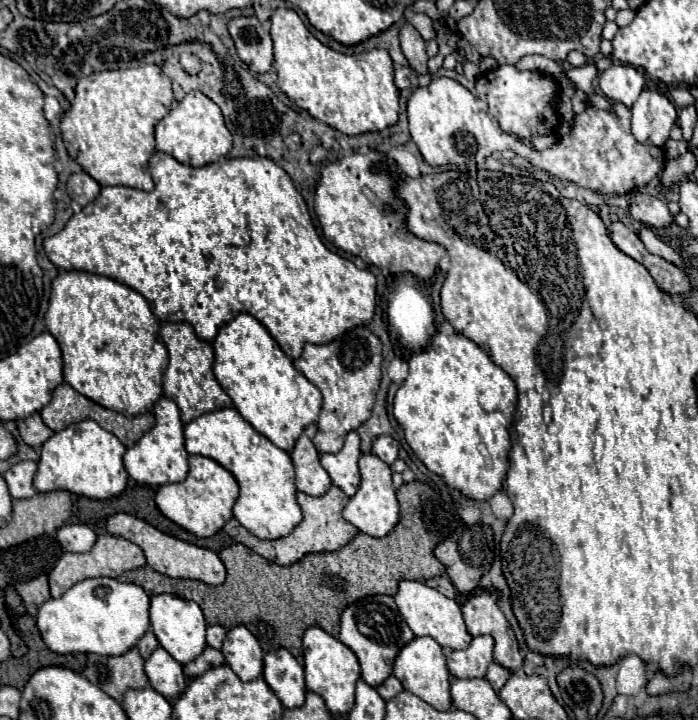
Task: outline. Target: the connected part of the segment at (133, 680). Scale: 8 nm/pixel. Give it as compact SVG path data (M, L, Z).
M136 648L128 650L122 656L88 654L84 676L118 702L124 698L124 692L130 688L134 690L148 688L144 658Z

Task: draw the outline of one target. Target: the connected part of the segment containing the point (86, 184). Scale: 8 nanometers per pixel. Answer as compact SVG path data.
M78 172L68 178L68 196L76 200L80 206L90 204L98 196L98 192L100 192L100 184L86 172Z

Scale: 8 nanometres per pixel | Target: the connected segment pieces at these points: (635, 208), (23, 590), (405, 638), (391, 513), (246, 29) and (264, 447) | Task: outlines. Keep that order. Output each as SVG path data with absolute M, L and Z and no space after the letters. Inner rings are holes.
M634 192L628 200L630 214L640 220L642 224L648 224L652 228L670 228L674 224L674 216L670 214L668 206L664 200L644 194L644 192Z
M38 576L30 582L24 582L24 584L18 584L16 586L18 594L22 596L24 600L24 606L30 614L36 614L38 608L50 600L50 590L48 590L48 578L46 576Z
M368 596L350 604L340 618L340 636L338 636L356 656L362 668L362 680L370 686L380 686L390 674L398 652L414 638L412 630L404 622L402 614L392 596Z
M362 454L358 464L360 464L360 474L362 474L360 488L350 498L342 514L360 532L374 536L374 538L382 538L398 524L398 500L396 500L396 490L392 486L392 470L376 454Z
M236 16L228 20L228 32L236 44L238 56L256 74L270 70L272 58L272 38L266 26L256 16Z
M224 408L202 414L184 428L186 450L216 460L230 470L238 484L240 496L234 506L234 518L262 540L276 540L288 536L302 520L300 506L296 502L294 466L288 452L274 446L266 436L258 434L236 408Z

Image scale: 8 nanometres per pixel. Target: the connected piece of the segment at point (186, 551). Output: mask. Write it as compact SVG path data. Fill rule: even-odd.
M114 514L106 522L106 530L112 536L120 536L120 538L126 538L126 540L138 544L146 554L148 566L154 568L160 574L166 574L170 578L200 580L200 582L206 582L206 584L222 584L226 580L226 568L224 568L224 564L222 564L222 560L220 560L220 556L216 552L212 552L208 548L188 544L188 542L182 542L182 540L178 540L174 536L168 536L168 534L156 530L154 526L150 526L148 522L144 522L144 520L136 518L136 516Z

